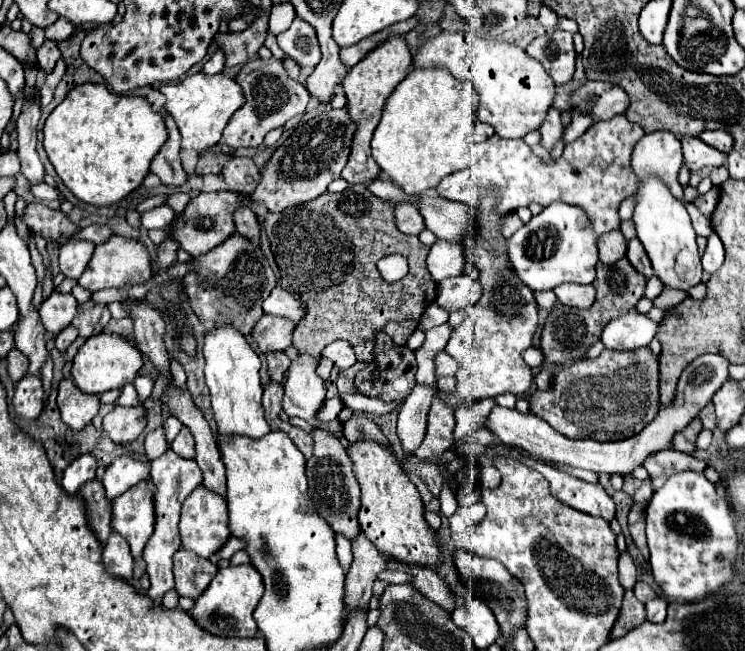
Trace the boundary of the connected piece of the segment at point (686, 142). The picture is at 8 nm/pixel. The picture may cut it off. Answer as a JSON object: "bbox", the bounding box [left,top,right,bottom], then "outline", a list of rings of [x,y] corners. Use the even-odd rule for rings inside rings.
{"bbox":[681,137,727,171],"outline":[[[681,137],[683,145],[683,163],[687,165],[689,171],[697,171],[703,167],[721,167],[727,161],[727,155],[709,147],[707,143],[701,143],[699,137]]]}

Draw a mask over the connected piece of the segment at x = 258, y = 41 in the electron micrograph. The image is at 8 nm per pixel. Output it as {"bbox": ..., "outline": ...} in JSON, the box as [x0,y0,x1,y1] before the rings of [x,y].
{"bbox":[215,11,267,67],"outline":[[[259,11],[255,21],[241,33],[217,33],[215,43],[227,55],[225,67],[243,65],[251,57],[257,55],[259,47],[265,43],[267,37],[267,19],[265,11]]]}

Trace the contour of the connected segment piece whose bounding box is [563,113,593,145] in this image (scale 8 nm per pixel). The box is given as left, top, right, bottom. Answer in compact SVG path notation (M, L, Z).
M575 113L573 119L571 119L571 123L569 123L569 125L565 127L565 131L563 131L563 143L567 145L567 143L579 139L579 137L591 127L591 123L593 123L593 119L591 119L589 115Z

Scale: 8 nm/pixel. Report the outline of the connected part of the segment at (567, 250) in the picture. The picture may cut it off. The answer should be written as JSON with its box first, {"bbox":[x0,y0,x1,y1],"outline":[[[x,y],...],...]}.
{"bbox":[509,203,597,291],"outline":[[[551,203],[509,239],[509,261],[521,281],[533,291],[549,291],[561,283],[593,283],[597,265],[597,235],[581,207]]]}

